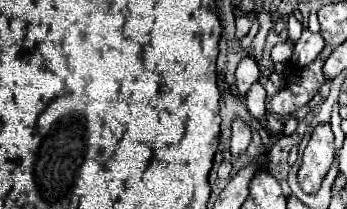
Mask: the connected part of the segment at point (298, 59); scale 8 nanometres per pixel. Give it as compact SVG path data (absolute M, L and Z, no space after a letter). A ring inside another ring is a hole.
M303 29L303 35L293 49L291 63L297 67L307 67L309 63L313 63L313 59L317 59L317 55L323 51L323 47L325 47L325 41L321 35L315 35L309 29Z

